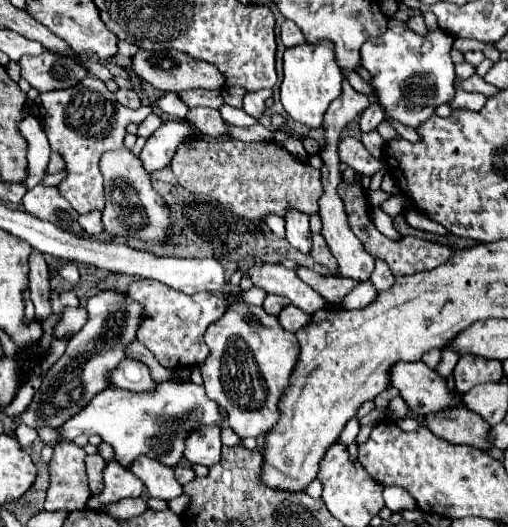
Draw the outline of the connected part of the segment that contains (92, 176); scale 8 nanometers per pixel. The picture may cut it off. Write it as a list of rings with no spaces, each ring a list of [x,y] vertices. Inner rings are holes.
[[[43,92],[43,108],[45,108],[45,132],[53,152],[59,152],[65,162],[69,176],[59,184],[59,192],[63,198],[71,202],[71,206],[79,214],[87,214],[93,210],[103,210],[103,176],[99,172],[99,158],[107,150],[123,148],[123,138],[127,134],[127,126],[137,122],[141,124],[147,114],[151,114],[151,106],[141,106],[139,110],[131,110],[121,106],[113,92]]]

